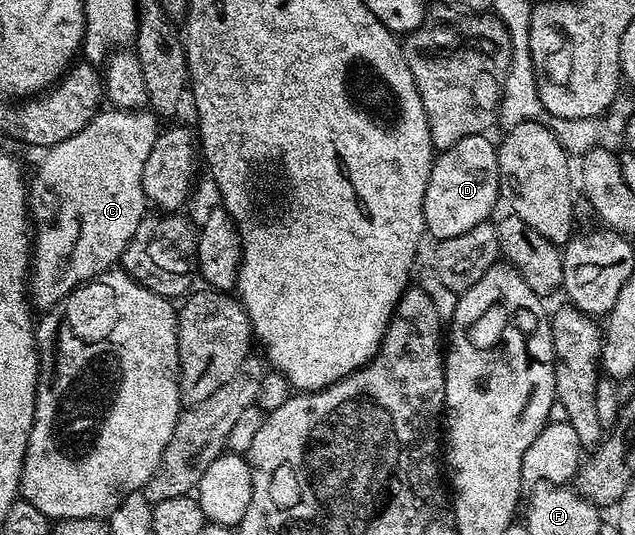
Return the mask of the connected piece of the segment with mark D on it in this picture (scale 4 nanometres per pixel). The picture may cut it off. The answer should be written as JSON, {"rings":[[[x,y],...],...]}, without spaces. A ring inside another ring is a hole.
{"rings":[[[486,134],[464,136],[452,148],[441,151],[435,157],[434,167],[428,176],[428,188],[424,192],[424,220],[426,234],[434,240],[461,236],[468,228],[487,221],[494,205],[500,202],[498,188],[498,151]]]}

